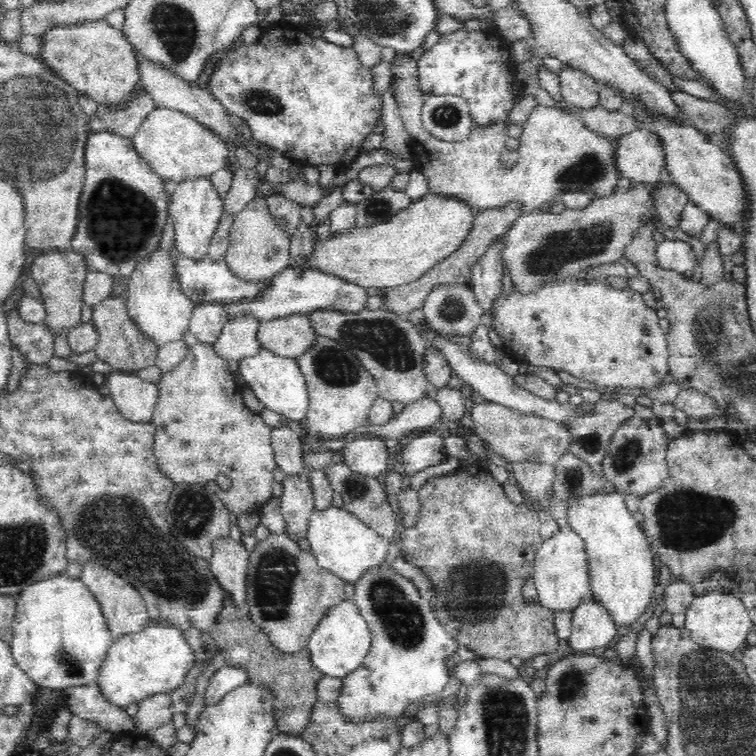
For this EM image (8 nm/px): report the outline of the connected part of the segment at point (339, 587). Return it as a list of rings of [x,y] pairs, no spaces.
[[[270,533],[266,539],[258,540],[254,549],[249,552],[249,565],[245,573],[247,614],[250,621],[258,626],[258,630],[269,639],[277,651],[291,655],[292,652],[307,649],[311,634],[321,617],[330,607],[344,600],[344,584],[344,579],[322,568],[312,551],[302,550],[288,534]]]

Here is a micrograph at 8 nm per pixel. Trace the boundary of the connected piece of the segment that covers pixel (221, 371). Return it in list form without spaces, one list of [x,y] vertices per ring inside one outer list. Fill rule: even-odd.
[[[198,341],[191,346],[186,358],[172,372],[163,374],[157,385],[159,400],[151,421],[156,427],[156,464],[174,484],[199,484],[214,491],[225,502],[228,511],[235,515],[243,512],[258,514],[272,498],[277,462],[271,446],[271,428],[259,413],[246,408],[243,396],[236,392],[236,387],[228,361],[216,352],[213,345]],[[220,474],[230,478],[231,487],[228,490],[222,490],[216,483],[216,477]]]

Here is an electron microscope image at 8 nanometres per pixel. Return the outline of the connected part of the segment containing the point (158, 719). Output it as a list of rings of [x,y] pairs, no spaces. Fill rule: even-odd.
[[[155,694],[139,702],[139,709],[134,718],[135,730],[149,738],[151,730],[170,723],[172,719],[171,695]]]

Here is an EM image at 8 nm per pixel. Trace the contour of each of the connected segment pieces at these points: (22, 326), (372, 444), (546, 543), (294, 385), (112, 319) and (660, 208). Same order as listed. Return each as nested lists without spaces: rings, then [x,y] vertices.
[[[6,302],[7,323],[11,344],[26,357],[28,363],[43,365],[54,356],[54,335],[44,323],[29,323],[20,318],[16,306]]]
[[[358,436],[356,440],[348,442],[341,451],[343,462],[355,473],[367,476],[369,481],[375,481],[380,474],[386,475],[389,453],[383,438]]]
[[[560,526],[557,533],[542,541],[535,556],[531,576],[536,586],[541,605],[557,610],[573,610],[581,602],[592,599],[588,555],[585,551],[584,539],[570,526]]]
[[[262,347],[254,356],[239,360],[239,372],[256,398],[264,403],[265,409],[278,412],[285,420],[304,423],[309,408],[308,387],[296,359],[280,356],[272,349]]]
[[[105,297],[92,307],[91,322],[99,334],[98,344],[94,348],[98,359],[107,362],[114,371],[128,374],[135,374],[140,368],[156,364],[158,345],[132,320],[124,298]]]
[[[660,186],[654,192],[654,201],[659,222],[668,228],[678,228],[689,196],[678,186]]]

